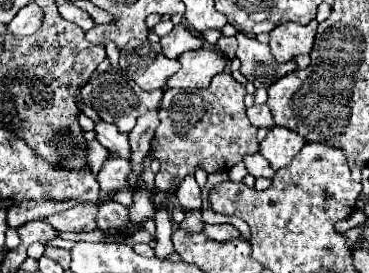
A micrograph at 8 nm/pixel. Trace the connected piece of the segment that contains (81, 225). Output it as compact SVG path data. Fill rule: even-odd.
M80 204L60 214L48 216L46 222L60 232L92 232L96 230L96 204Z

